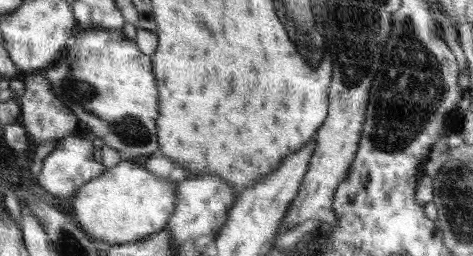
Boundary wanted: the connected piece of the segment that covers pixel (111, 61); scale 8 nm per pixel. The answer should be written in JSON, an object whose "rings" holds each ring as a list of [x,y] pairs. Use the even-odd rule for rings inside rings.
{"rings":[[[88,29],[78,33],[71,38],[62,58],[43,72],[56,98],[79,118],[81,125],[87,126],[106,146],[117,150],[122,161],[140,162],[159,153],[156,124],[159,102],[152,56],[144,54],[122,29]]]}

